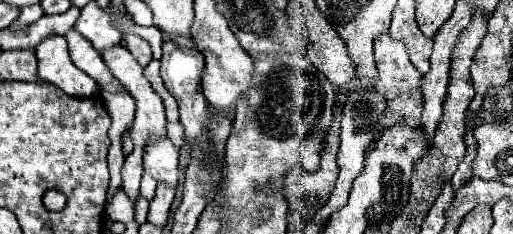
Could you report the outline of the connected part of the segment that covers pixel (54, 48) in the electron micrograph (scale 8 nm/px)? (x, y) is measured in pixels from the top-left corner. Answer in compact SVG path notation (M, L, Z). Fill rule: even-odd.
M49 37L49 41L37 45L35 55L39 59L39 77L43 81L57 85L73 97L99 95L97 83L71 63L65 37Z

